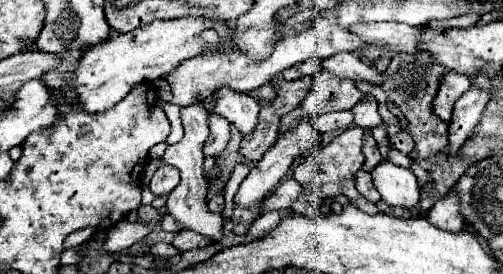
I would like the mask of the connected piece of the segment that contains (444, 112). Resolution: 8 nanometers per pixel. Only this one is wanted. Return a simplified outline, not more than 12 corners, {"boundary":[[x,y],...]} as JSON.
{"boundary":[[449,71],[433,99],[433,111],[449,121],[455,101],[471,87],[467,75]]}

